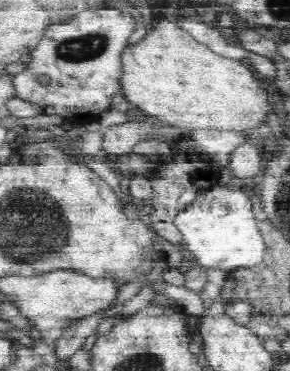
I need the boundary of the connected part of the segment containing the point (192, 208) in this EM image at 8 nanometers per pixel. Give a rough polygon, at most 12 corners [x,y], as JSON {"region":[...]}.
{"region":[[211,183],[174,228],[202,269],[251,267],[266,244],[248,187]]}

